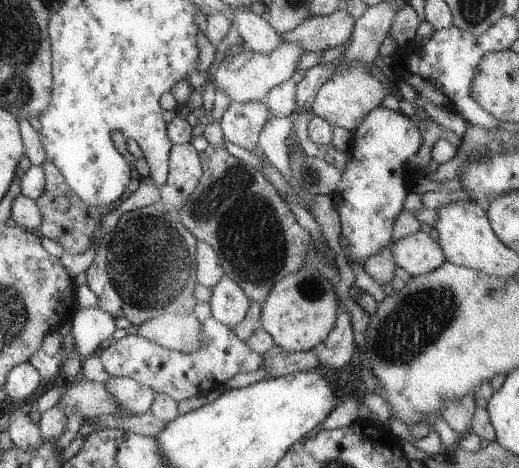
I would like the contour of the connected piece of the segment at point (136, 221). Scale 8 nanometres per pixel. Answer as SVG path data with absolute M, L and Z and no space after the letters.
M150 205L125 212L115 221L115 227L100 240L97 254L87 270L86 285L97 296L97 307L114 318L126 318L135 326L166 313L178 313L184 316L193 314L197 301L193 294L197 283L194 270L197 267L198 240L184 226L179 214L168 212L159 205Z

